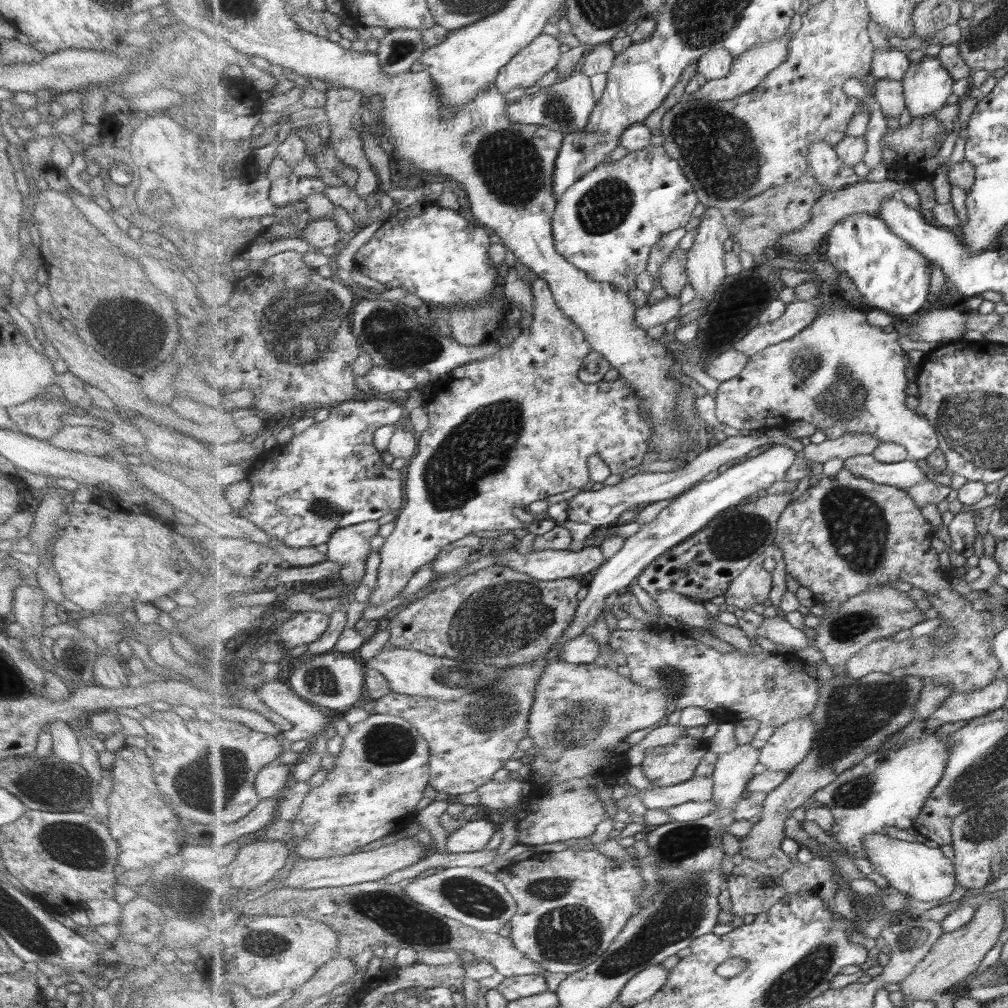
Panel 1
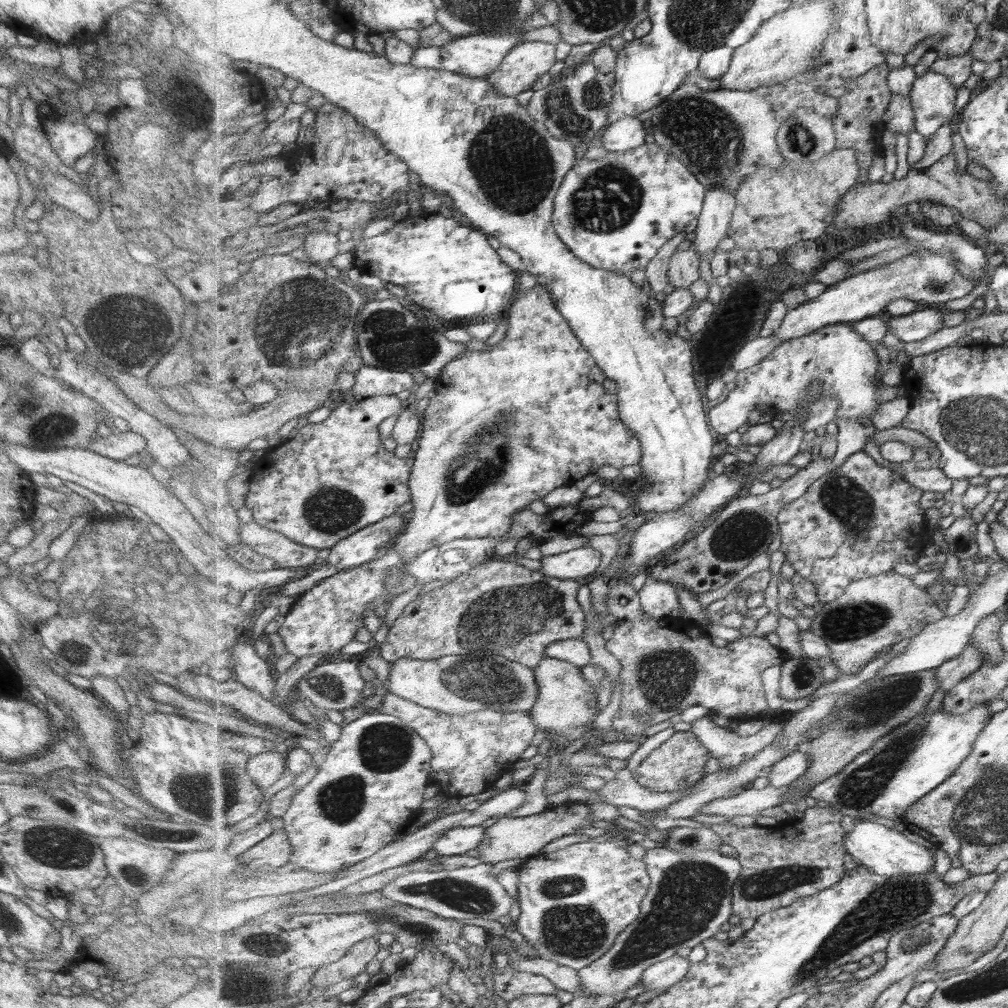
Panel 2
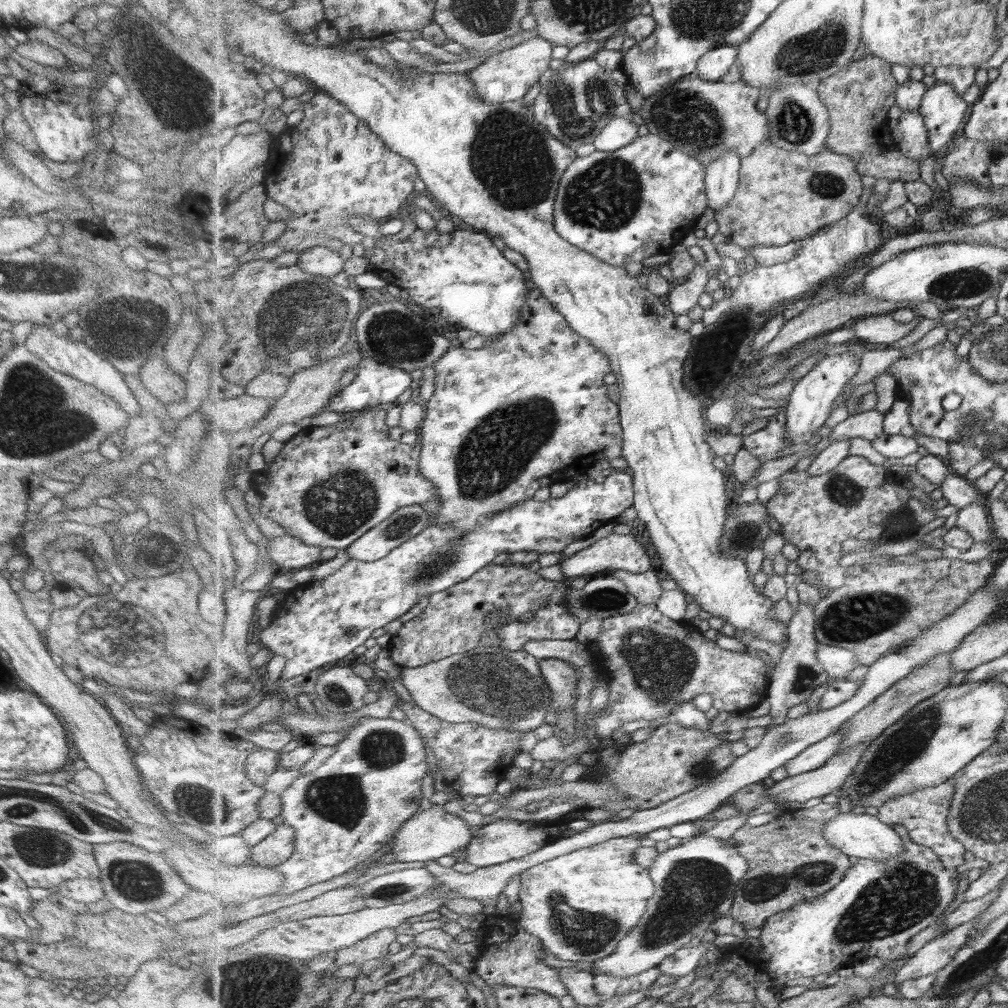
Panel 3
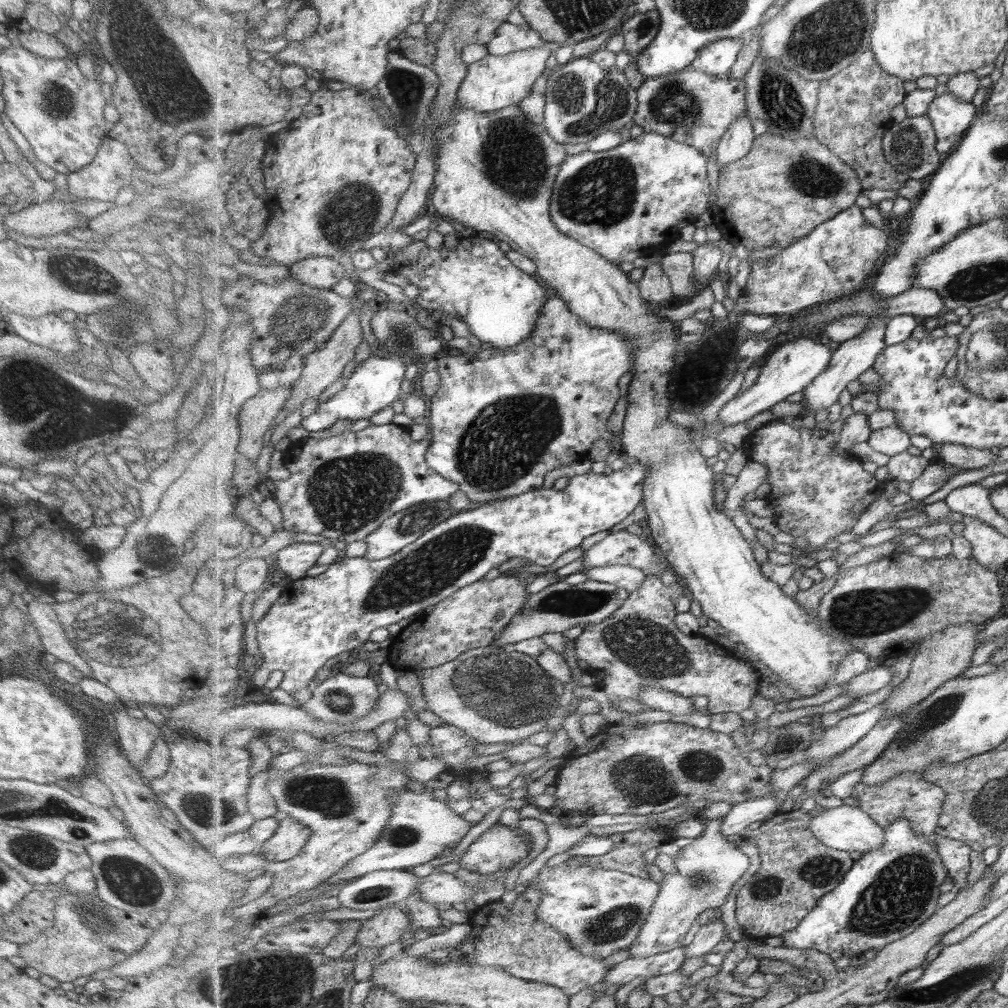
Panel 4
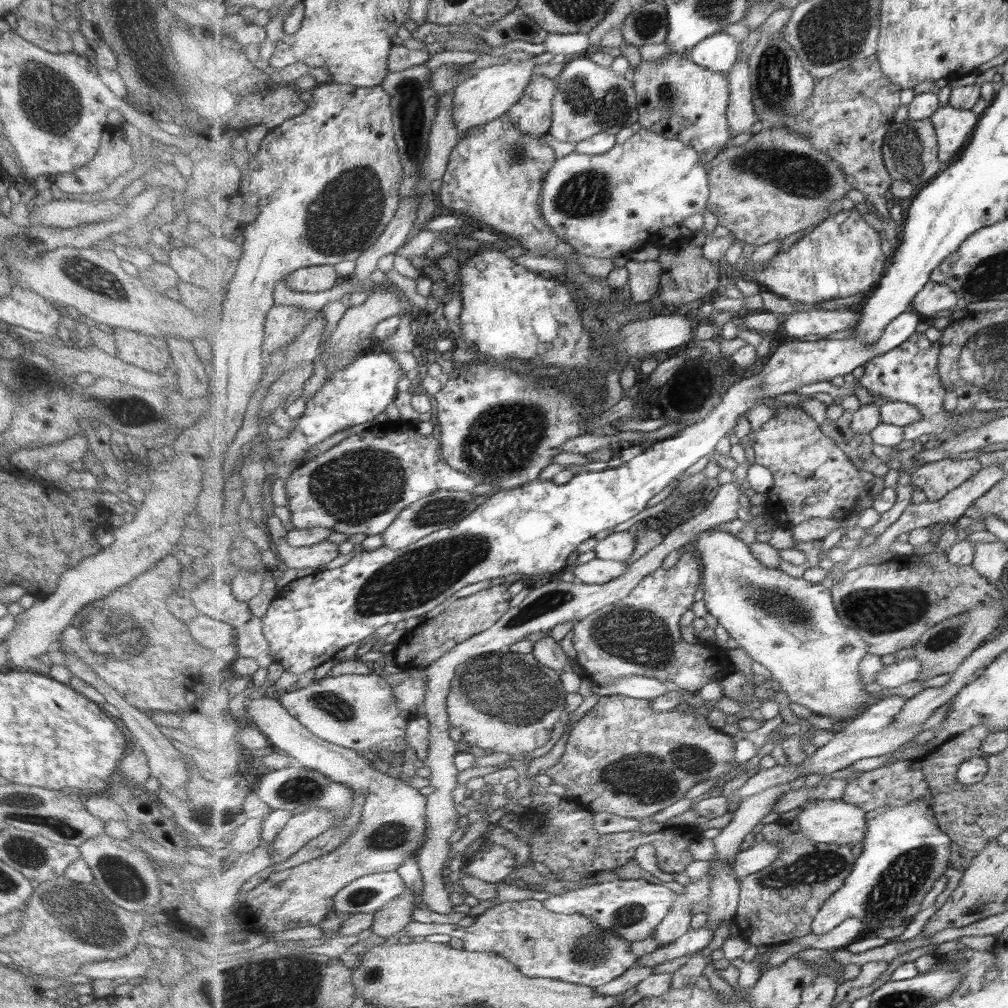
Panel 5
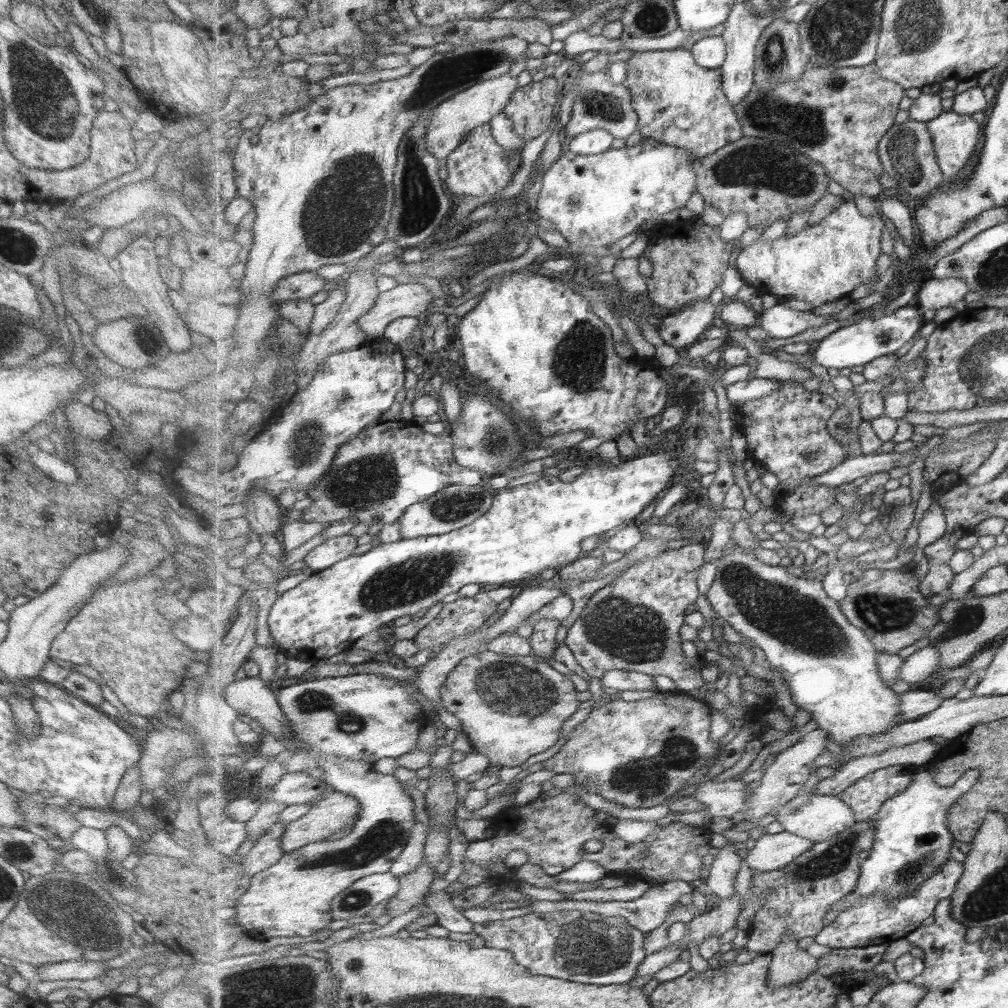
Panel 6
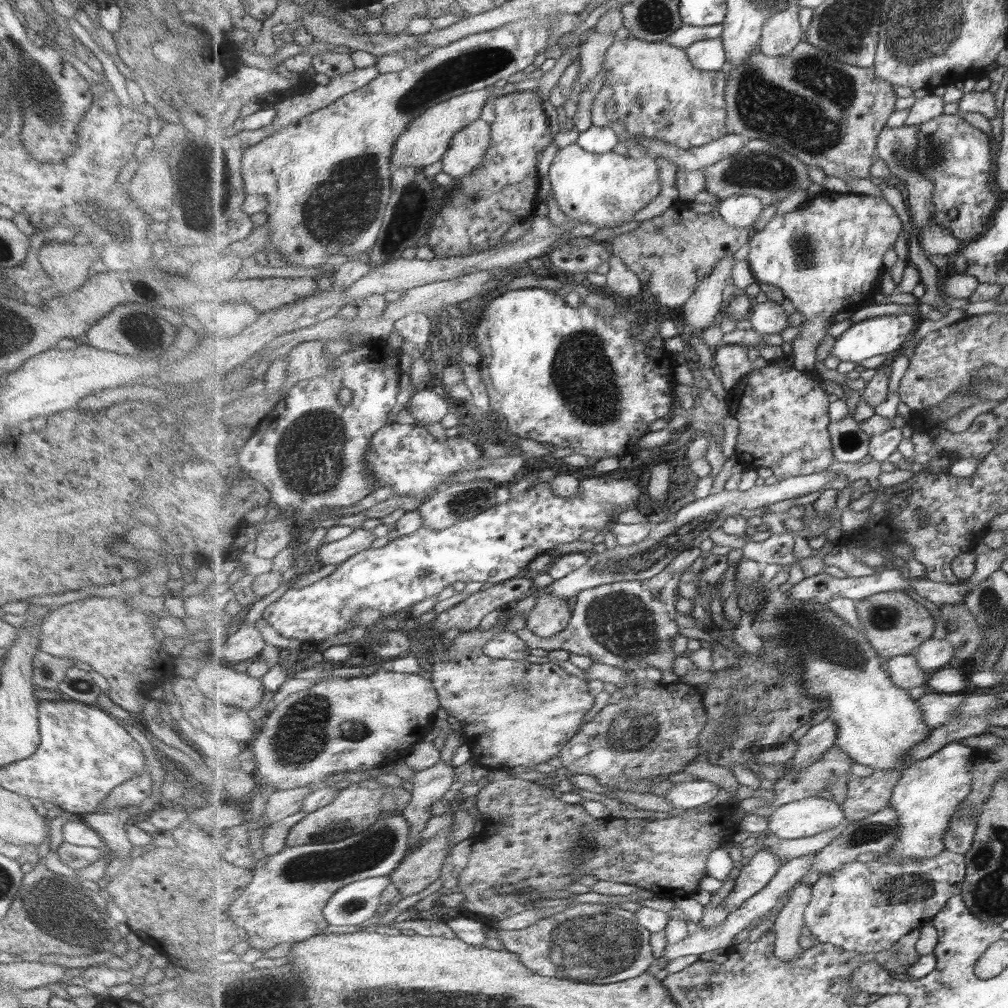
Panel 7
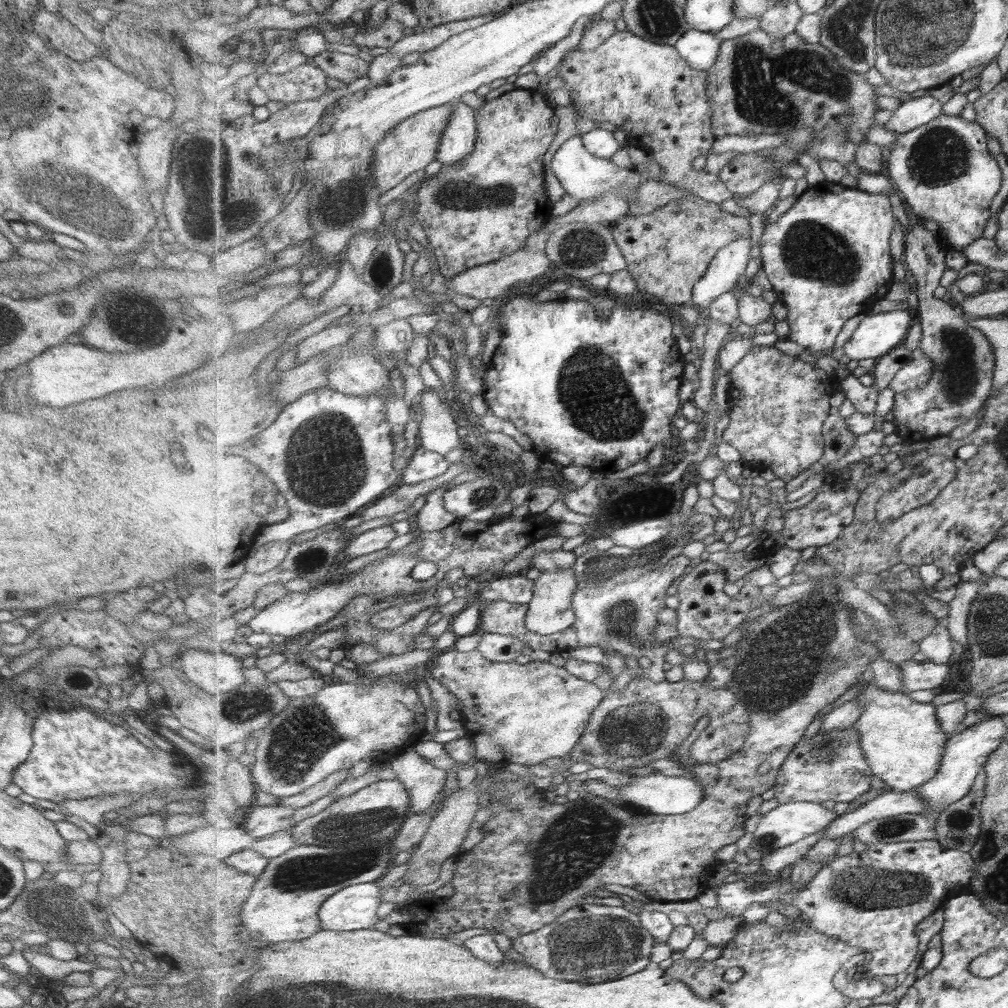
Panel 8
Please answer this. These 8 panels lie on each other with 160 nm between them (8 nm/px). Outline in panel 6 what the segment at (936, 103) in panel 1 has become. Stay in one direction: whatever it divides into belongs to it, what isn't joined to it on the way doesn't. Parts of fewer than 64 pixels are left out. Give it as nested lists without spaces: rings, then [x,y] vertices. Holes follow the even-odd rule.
[[[944,111],[936,120],[927,123],[934,138],[939,166],[946,183],[957,182],[961,170],[969,164],[971,152],[975,152],[977,142],[983,138],[983,126],[971,116],[963,116],[954,111]]]

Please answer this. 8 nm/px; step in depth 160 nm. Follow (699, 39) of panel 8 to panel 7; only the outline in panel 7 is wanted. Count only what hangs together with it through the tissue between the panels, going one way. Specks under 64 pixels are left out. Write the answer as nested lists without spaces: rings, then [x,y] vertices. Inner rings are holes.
[[[722,37],[694,42],[686,48],[686,51],[697,68],[706,71],[721,71],[727,67],[728,54]]]

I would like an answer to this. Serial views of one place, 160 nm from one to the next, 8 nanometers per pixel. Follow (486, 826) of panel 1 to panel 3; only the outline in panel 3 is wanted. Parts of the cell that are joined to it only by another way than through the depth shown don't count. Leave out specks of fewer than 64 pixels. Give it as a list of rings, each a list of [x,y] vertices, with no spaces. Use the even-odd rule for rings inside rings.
[[[433,805],[429,809],[418,810],[415,816],[403,824],[397,837],[393,839],[393,845],[390,845],[388,852],[384,855],[391,854],[395,862],[424,862],[451,856],[453,852],[467,849],[472,844],[474,830],[465,820],[461,820],[455,814],[445,812],[445,806]]]

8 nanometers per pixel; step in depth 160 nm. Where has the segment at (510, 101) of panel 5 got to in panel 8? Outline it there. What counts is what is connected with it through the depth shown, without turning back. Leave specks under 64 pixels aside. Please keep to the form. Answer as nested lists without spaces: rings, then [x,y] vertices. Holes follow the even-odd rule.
[[[449,103],[437,108],[421,112],[420,115],[413,116],[403,123],[398,124],[388,135],[385,140],[382,140],[375,149],[375,162],[373,178],[376,185],[382,193],[387,190],[393,190],[397,184],[401,184],[407,176],[411,176],[417,170],[425,170],[432,162],[438,160],[437,155],[440,151],[440,142],[444,136],[445,129],[448,127],[449,119],[453,115],[454,104]]]

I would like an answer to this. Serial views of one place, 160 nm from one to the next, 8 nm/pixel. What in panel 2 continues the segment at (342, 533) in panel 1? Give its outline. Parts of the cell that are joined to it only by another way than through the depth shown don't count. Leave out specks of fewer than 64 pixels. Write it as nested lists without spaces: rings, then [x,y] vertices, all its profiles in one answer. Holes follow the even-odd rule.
[[[409,514],[393,515],[354,532],[330,549],[327,561],[338,570],[355,568],[381,558],[405,530]]]

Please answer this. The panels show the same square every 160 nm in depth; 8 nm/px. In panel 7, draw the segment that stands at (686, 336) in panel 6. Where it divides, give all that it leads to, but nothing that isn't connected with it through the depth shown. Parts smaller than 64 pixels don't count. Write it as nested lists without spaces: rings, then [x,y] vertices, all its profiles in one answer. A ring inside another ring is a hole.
[[[733,257],[721,259],[712,275],[699,283],[695,294],[683,307],[684,319],[699,334],[717,324],[724,302],[724,290],[730,283]]]

